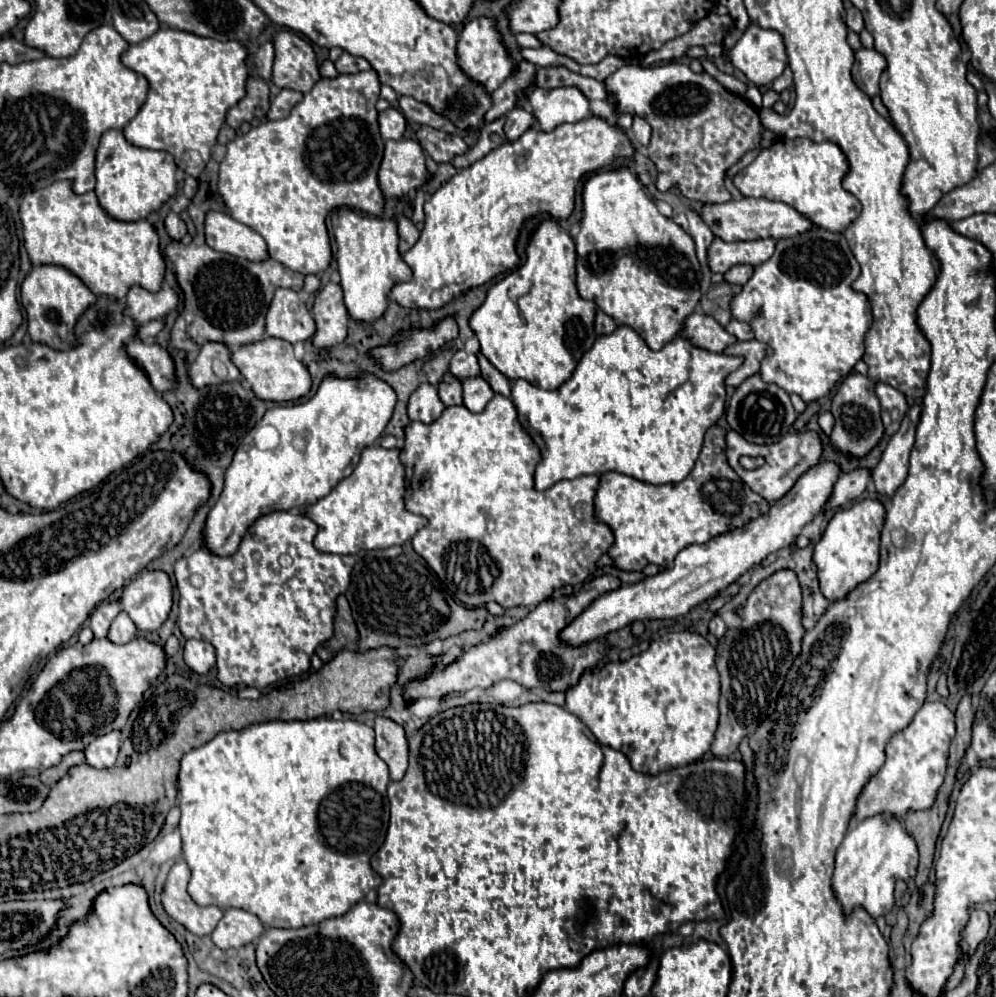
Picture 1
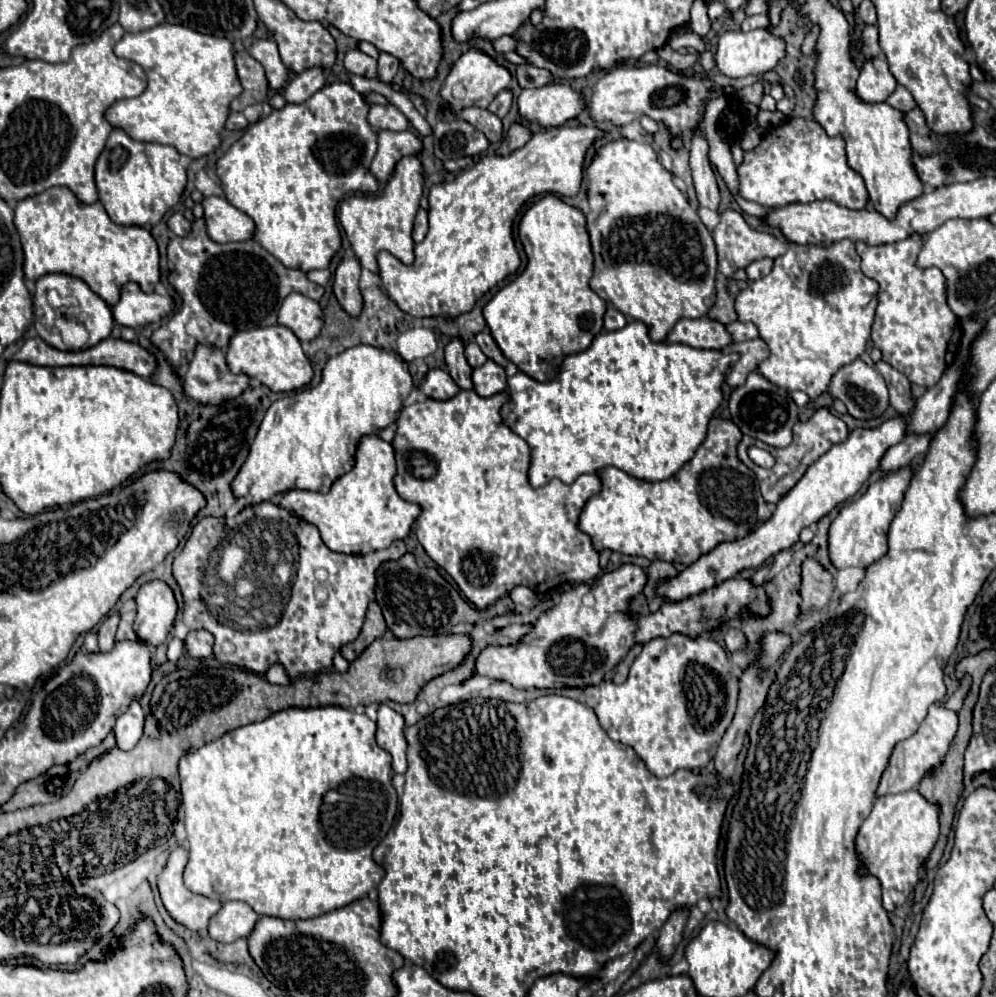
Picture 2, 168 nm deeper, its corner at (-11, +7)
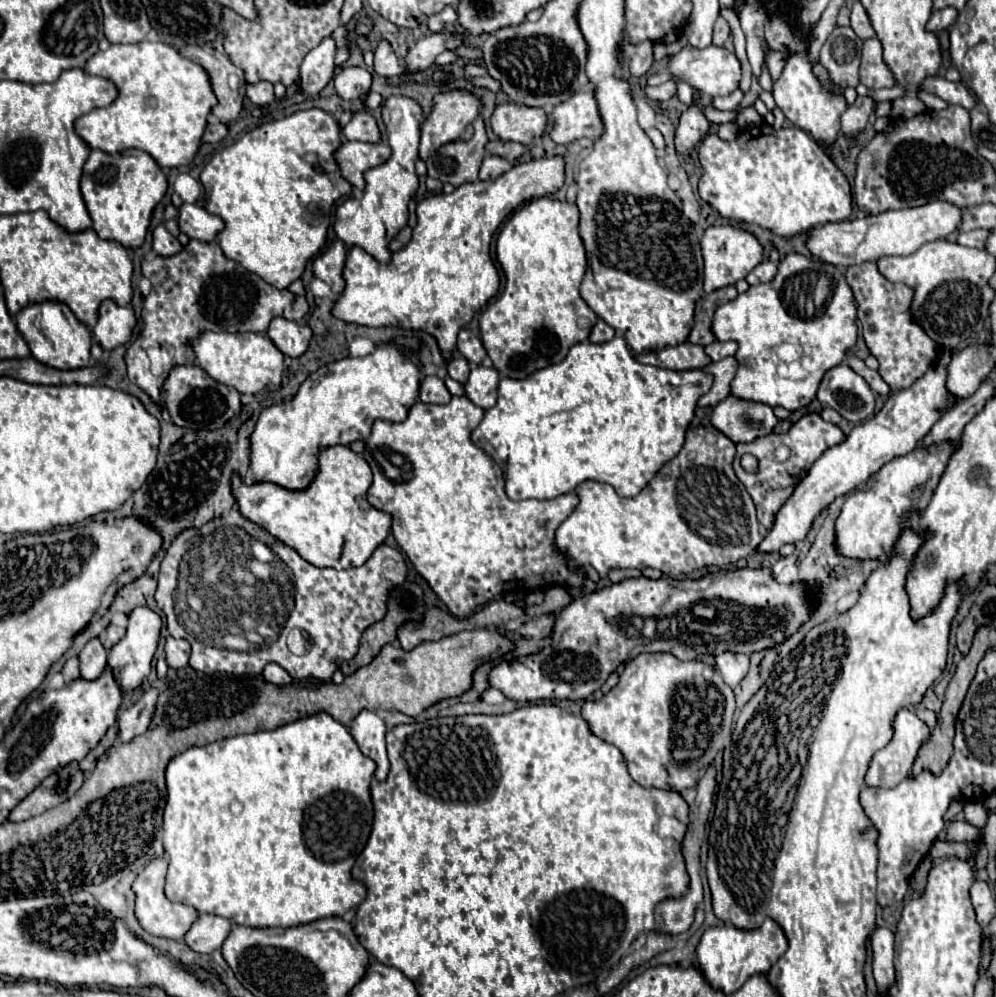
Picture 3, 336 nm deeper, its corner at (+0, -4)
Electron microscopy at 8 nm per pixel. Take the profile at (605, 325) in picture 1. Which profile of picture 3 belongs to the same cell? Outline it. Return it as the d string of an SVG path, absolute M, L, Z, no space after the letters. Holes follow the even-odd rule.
M597 319L597 323L595 323L593 329L591 329L589 341L591 341L591 343L605 343L605 341L613 339L613 335L615 335L615 331L613 331L605 321Z

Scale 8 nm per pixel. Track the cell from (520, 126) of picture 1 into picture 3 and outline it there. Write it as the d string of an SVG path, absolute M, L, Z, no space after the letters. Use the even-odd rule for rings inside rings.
M487 155L483 159L483 165L479 169L479 179L481 181L493 181L497 177L501 177L505 171L509 171L511 163L505 161L503 157L497 157L497 155Z

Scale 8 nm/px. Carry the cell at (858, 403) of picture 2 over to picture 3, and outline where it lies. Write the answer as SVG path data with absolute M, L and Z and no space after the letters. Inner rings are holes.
M841 363L825 373L817 399L821 405L835 409L841 417L853 423L867 421L875 411L875 393L847 363Z

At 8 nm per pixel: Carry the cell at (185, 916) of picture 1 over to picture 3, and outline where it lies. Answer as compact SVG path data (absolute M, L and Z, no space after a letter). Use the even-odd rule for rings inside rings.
M157 857L153 859L133 881L131 889L135 893L135 917L139 925L155 935L155 937L167 937L167 939L183 939L183 935L189 931L193 921L199 917L197 911L189 905L183 903L173 903L165 897L163 887L165 887L165 875L167 875L167 857Z

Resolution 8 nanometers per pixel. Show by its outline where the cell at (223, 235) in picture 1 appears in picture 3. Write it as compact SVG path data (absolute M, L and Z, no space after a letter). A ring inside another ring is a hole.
M183 203L179 207L177 215L179 229L189 237L189 239L199 239L199 241L213 241L217 233L223 229L223 219L217 215L211 215L205 211L203 205L197 203Z

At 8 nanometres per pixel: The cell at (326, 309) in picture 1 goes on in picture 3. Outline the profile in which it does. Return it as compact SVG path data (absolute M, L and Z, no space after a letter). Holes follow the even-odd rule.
M337 239L331 243L331 247L325 253L317 255L313 261L313 275L323 279L335 293L341 293L345 287L345 281L341 275L345 265L345 255L347 255L345 243Z

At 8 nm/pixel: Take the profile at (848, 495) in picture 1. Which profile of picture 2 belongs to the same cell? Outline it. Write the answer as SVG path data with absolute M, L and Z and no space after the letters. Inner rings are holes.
M930 434L906 436L900 444L894 444L892 448L888 448L888 452L880 458L880 470L882 472L894 472L898 468L904 468L914 458L926 454L928 442L930 442Z

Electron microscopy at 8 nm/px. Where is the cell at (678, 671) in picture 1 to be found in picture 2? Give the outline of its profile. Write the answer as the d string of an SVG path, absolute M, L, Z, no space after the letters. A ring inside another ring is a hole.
M672 634L670 638L654 638L634 660L628 680L614 684L610 680L586 688L586 704L596 712L600 726L612 732L612 738L634 748L648 770L656 776L670 776L680 768L698 770L710 762L708 748L718 746L736 712L738 678L732 674L732 662L724 648L708 636L688 638Z

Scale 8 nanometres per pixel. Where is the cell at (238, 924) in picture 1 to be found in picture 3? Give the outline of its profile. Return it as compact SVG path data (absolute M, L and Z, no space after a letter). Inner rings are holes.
M199 915L193 927L185 933L183 941L197 953L213 953L221 949L221 943L231 931L231 923L217 915Z

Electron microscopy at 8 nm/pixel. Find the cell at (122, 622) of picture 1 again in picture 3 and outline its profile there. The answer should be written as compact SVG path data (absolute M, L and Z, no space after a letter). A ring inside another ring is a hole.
M109 625L109 627L107 627L107 631L105 631L105 637L103 637L103 645L109 649L109 647L111 647L111 645L115 645L123 635L125 635L125 629L123 629L123 627Z

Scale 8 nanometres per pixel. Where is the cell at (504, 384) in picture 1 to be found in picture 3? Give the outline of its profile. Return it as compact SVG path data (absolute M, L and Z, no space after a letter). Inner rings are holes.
M461 329L461 331L459 331L457 349L463 353L463 357L465 357L469 363L475 363L475 365L483 363L483 359L487 357L485 347L483 347L479 335L473 333L471 329Z

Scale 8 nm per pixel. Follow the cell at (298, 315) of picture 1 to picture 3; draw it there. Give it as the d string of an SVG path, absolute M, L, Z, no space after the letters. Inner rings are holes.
M277 317L271 321L267 335L283 355L301 357L307 351L313 333L307 325L297 325L295 321Z

